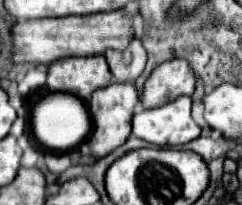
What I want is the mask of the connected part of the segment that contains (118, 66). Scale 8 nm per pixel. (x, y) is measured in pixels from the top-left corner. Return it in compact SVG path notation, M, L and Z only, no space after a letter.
M135 39L129 49L125 49L123 53L119 51L107 51L105 59L109 63L109 69L115 77L117 83L129 83L135 81L143 69L145 69L145 61L147 61L147 53L141 45L141 39Z

